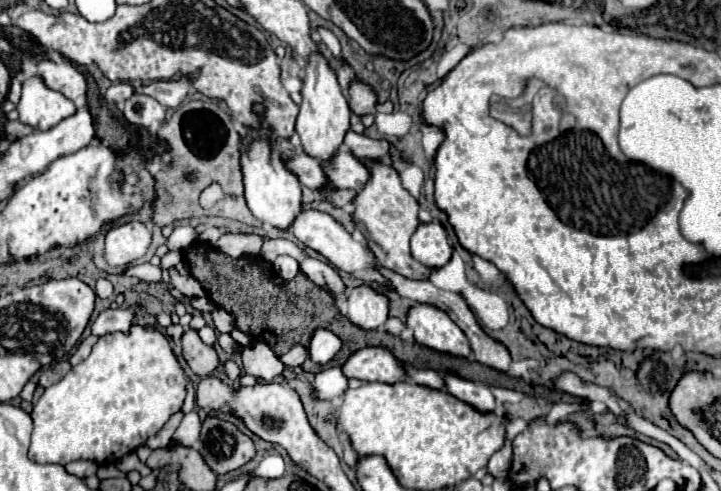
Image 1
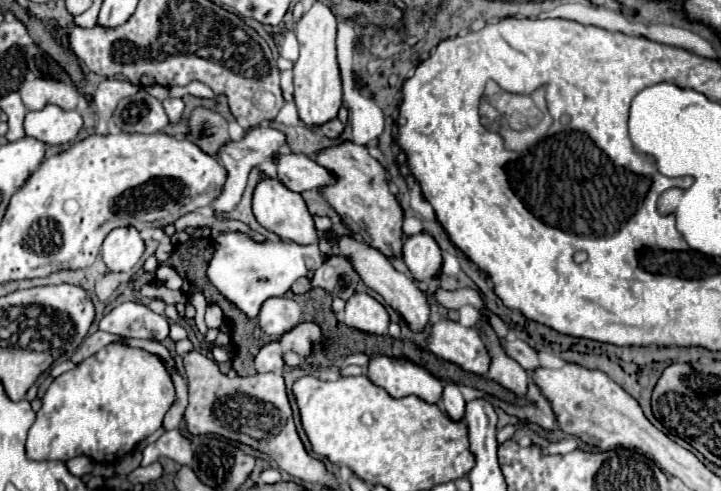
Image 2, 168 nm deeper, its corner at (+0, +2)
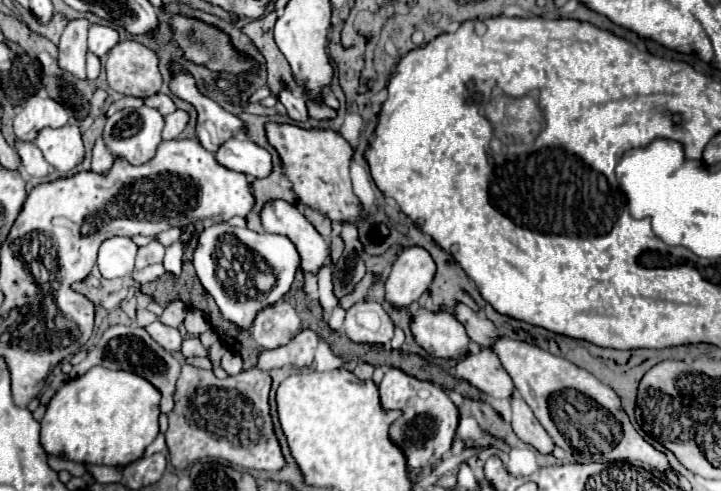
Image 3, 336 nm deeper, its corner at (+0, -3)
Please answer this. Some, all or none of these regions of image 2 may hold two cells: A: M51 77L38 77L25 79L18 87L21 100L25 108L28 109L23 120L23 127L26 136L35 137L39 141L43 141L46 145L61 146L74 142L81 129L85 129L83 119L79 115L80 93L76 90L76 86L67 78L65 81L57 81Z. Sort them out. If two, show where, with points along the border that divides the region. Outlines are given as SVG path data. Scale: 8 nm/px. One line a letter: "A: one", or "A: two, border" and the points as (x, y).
A: two, border (78, 109), (65, 109), (54, 103), (47, 103), (41, 108), (28, 110)

